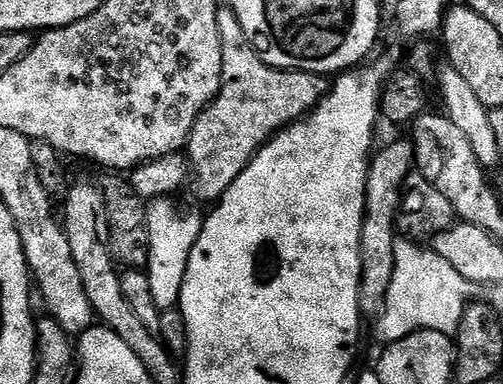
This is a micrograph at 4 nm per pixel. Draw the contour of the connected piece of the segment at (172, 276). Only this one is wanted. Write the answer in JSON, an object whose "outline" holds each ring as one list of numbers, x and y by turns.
{"outline":[[172,198,154,199,148,204,148,250,147,274,151,285,151,297,162,312,169,313,180,304,183,277,187,273,187,261,191,249,201,232,202,216,193,211,180,211]]}

